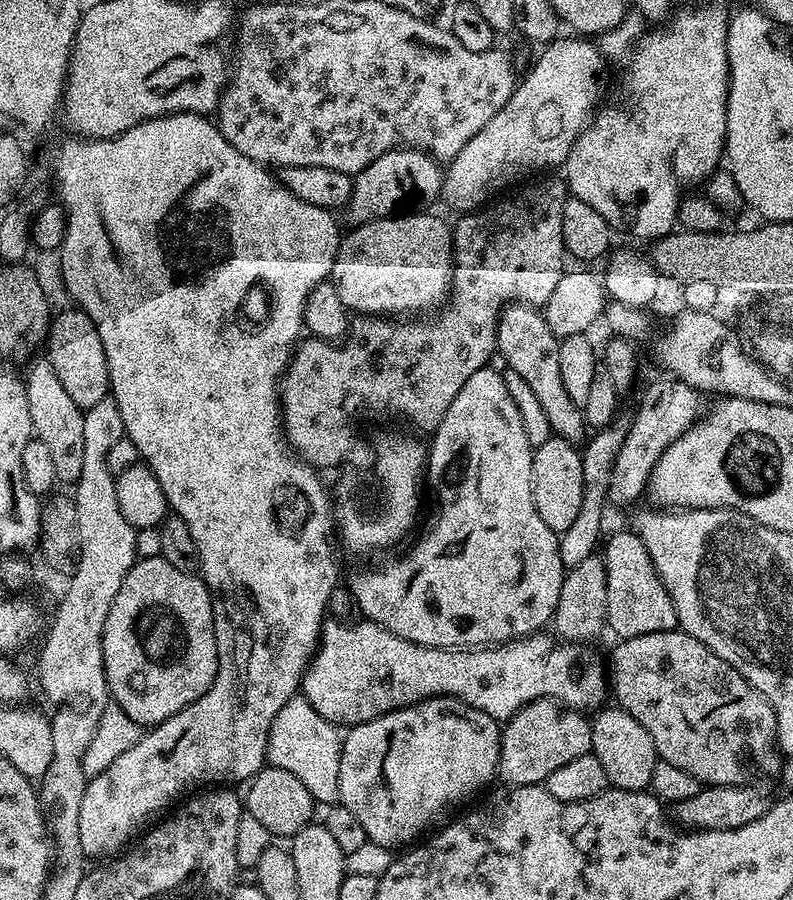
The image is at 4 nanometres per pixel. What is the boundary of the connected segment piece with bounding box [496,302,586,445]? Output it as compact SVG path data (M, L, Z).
M513 302L503 309L496 323L496 352L505 361L507 368L519 374L522 382L530 386L535 407L546 414L546 422L550 422L553 433L571 444L579 445L586 436L584 413L574 403L562 386L562 372L558 370L558 350L560 340L546 326L543 311L531 304Z

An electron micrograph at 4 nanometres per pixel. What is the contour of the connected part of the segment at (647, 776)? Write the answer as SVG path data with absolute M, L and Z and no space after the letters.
M601 707L591 717L591 753L598 758L598 762L602 762L602 770L606 770L606 778L611 787L635 792L647 789L651 785L654 766L658 759L654 742L650 734L646 734L646 730L638 726L638 722L634 722L634 718L630 718L630 714L626 714L623 708L608 707Z

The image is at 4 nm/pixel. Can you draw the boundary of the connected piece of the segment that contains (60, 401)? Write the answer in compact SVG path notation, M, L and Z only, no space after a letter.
M33 359L27 365L27 367L29 366L28 373L23 373L22 376L26 386L26 402L30 406L32 434L35 439L46 442L46 446L50 446L57 481L75 482L82 474L84 412L78 406L74 406L74 401L70 399L70 394L66 394L62 382L58 382L58 374L54 374L54 366L50 366L48 359L35 360Z

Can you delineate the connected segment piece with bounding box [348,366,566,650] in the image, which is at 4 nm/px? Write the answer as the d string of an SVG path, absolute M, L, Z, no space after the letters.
M485 366L482 370L474 370L474 374L470 374L470 378L466 378L466 383L463 384L462 390L458 390L458 394L454 397L454 402L450 402L450 410L446 410L446 414L442 418L442 422L436 427L435 432L431 433L429 443L426 448L426 476L427 479L432 479L436 483L436 500L440 503L440 509L436 512L436 517L428 524L428 529L420 536L420 541L413 546L409 552L404 552L401 556L396 556L393 560L384 560L381 564L376 564L373 568L364 568L361 572L356 572L348 580L348 588L352 591L352 596L356 599L356 604L360 607L359 615L366 620L372 620L378 626L382 626L386 630L390 630L394 634L398 634L398 638L406 638L410 642L415 644L421 644L427 648L455 648L457 650L476 650L481 646L495 646L497 644L503 644L509 640L519 640L522 636L531 636L539 633L540 628L549 623L555 614L555 607L558 605L559 590L562 589L562 582L566 573L565 568L562 566L562 560L558 554L558 546L560 541L557 533L550 530L550 526L546 526L546 522L542 522L542 518L538 518L538 510L534 510L534 494L532 493L532 453L533 449L530 446L530 442L526 438L526 430L522 430L522 422L520 421L520 415L518 414L518 408L514 406L514 400L510 398L510 392L506 390L506 382L503 375L499 371L495 372L492 366Z

